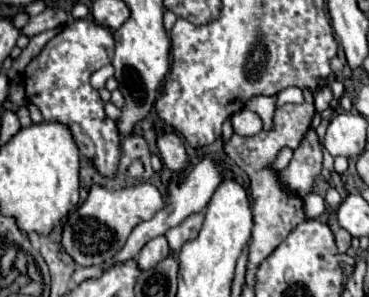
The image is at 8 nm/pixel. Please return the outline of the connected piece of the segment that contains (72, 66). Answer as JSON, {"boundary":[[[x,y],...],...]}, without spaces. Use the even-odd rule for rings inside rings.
{"boundary":[[[76,19],[52,37],[42,53],[34,57],[24,71],[26,95],[38,105],[44,121],[60,121],[68,125],[82,159],[92,161],[102,175],[114,175],[118,169],[120,133],[116,123],[106,117],[104,101],[90,85],[90,77],[102,65],[112,63],[114,43],[116,41],[110,29],[88,19]]]}

